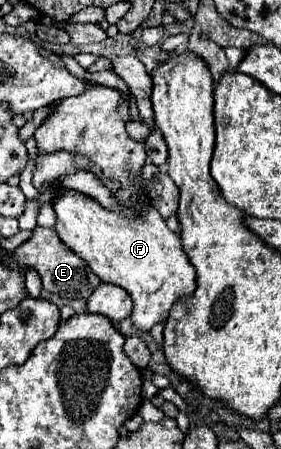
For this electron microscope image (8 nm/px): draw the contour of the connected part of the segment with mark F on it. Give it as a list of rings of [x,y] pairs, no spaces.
[[[37,150],[33,186],[41,192],[45,190],[45,186],[49,186],[55,194],[53,210],[57,214],[57,236],[79,258],[83,258],[103,282],[125,288],[135,302],[131,314],[133,324],[141,330],[151,330],[153,324],[167,318],[171,306],[181,296],[189,296],[195,290],[195,268],[185,258],[179,236],[167,228],[165,220],[155,208],[145,206],[139,216],[123,216],[103,208],[97,200],[89,198],[87,194],[61,186],[63,176],[75,174],[75,170],[93,172],[111,190],[111,194],[115,194],[121,188],[117,182],[105,178],[87,158],[65,150],[53,154]]]

